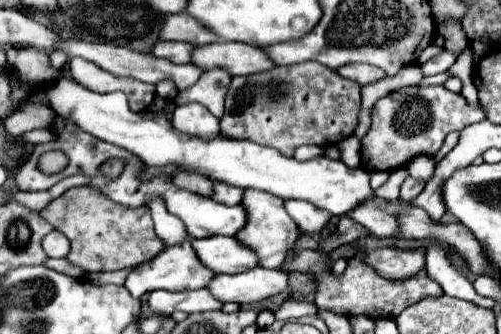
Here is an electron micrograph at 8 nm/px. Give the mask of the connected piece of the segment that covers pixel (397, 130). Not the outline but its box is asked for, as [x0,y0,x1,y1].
[362,85,484,171]

